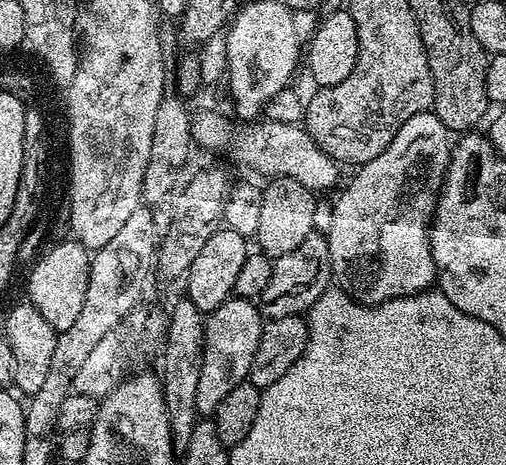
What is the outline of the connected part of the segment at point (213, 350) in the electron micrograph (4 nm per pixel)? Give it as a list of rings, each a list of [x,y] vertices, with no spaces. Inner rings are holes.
[[[231,296],[229,301],[213,309],[205,318],[205,322],[206,334],[200,363],[200,384],[196,387],[195,407],[199,414],[212,415],[216,407],[220,407],[224,395],[228,395],[232,387],[241,385],[247,380],[256,347],[260,344],[264,318],[259,306],[253,300]]]

